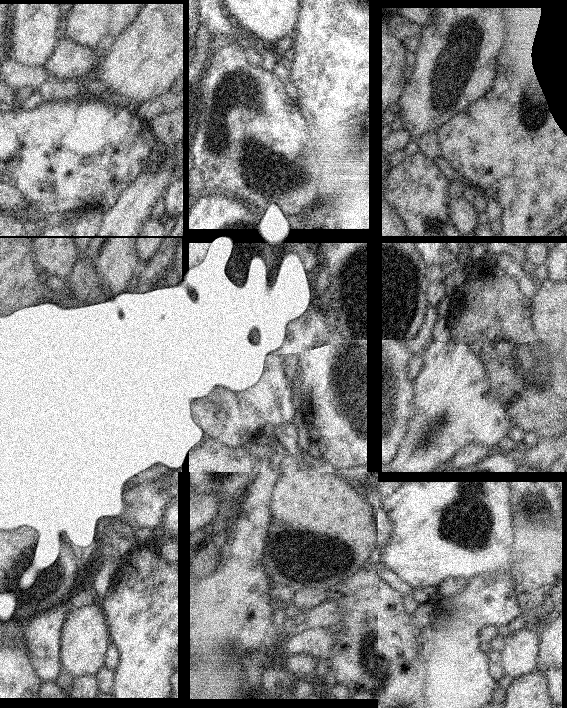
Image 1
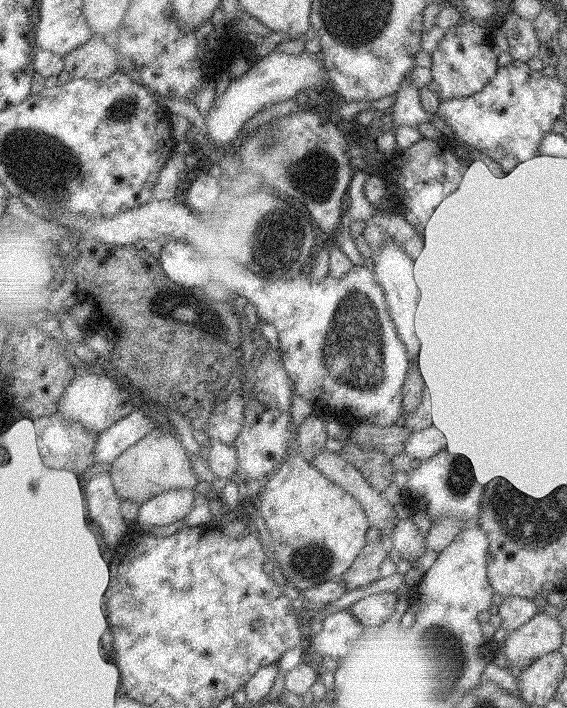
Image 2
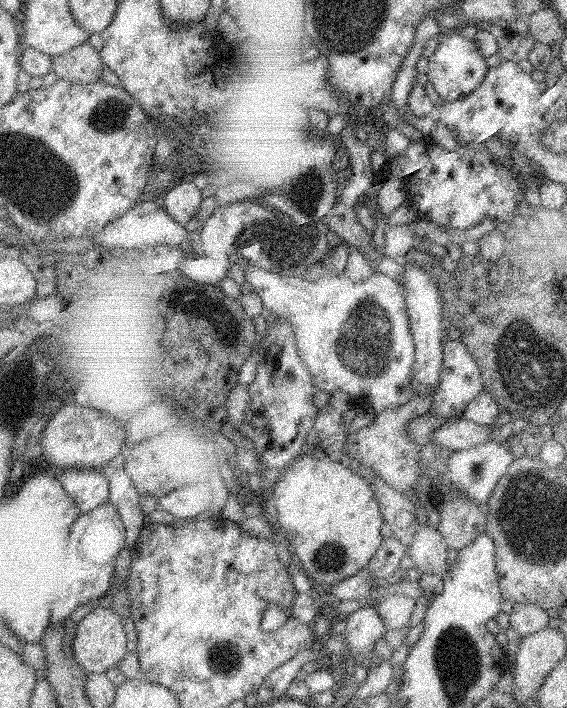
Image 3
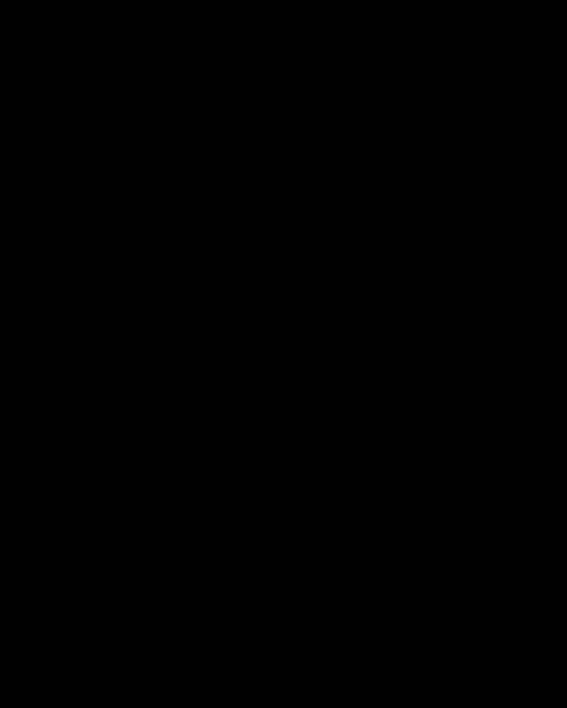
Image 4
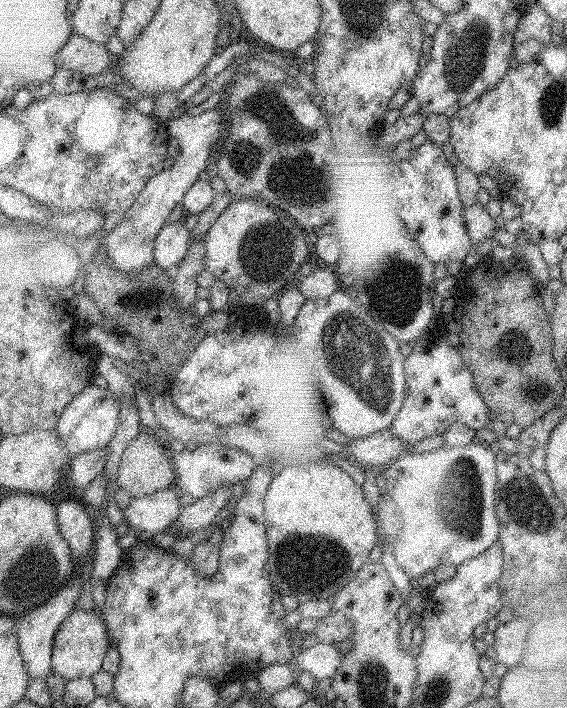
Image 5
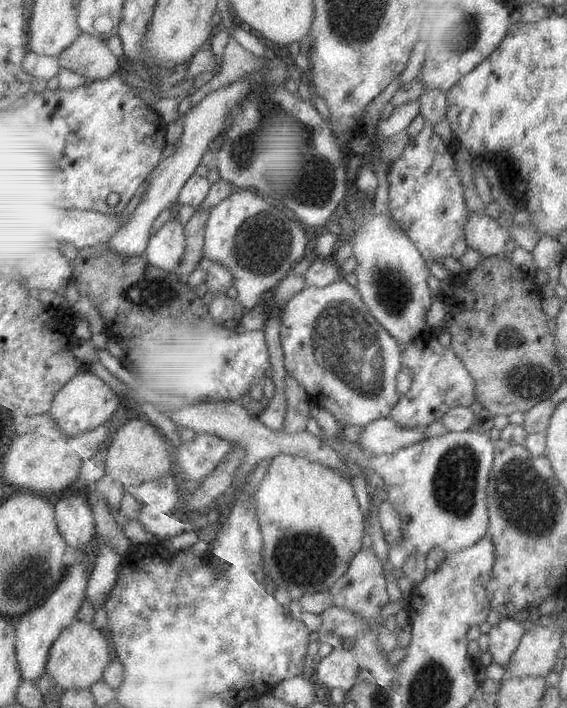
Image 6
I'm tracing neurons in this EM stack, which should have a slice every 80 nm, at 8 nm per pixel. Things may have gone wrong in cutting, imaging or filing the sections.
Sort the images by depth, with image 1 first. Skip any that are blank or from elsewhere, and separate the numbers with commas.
1, 5, 6, 2, 3

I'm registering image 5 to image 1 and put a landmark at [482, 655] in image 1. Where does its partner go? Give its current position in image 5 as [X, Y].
[472, 651]

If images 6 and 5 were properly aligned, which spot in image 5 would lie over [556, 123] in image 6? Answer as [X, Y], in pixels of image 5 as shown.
[554, 148]

